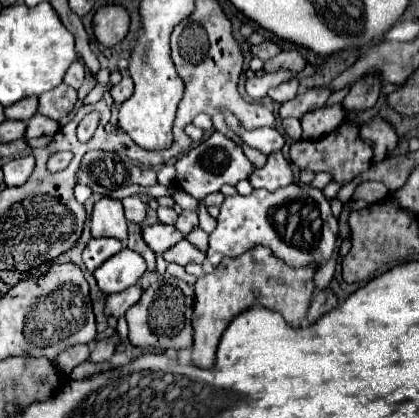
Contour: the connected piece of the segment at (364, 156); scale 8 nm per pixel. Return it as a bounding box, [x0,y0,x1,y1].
[289,123,373,185]

